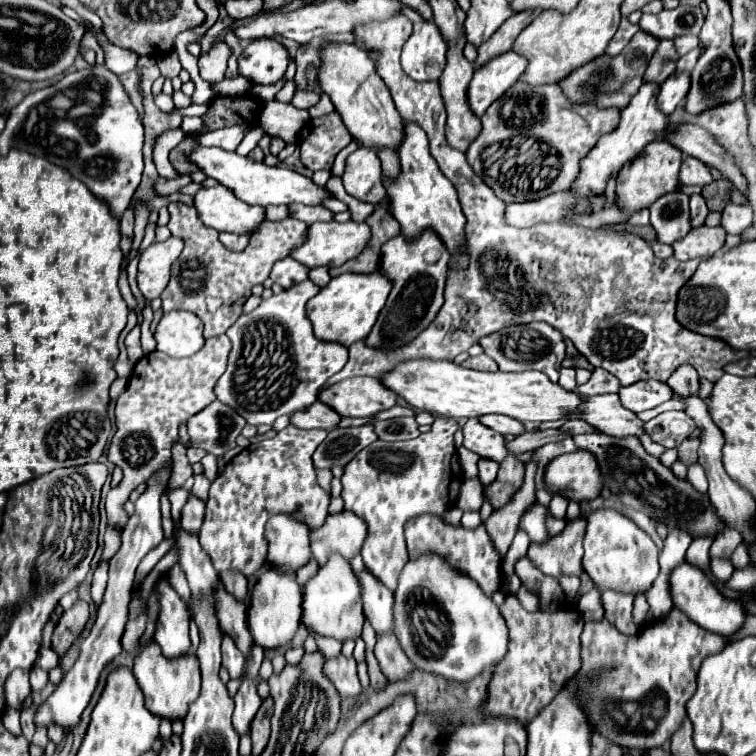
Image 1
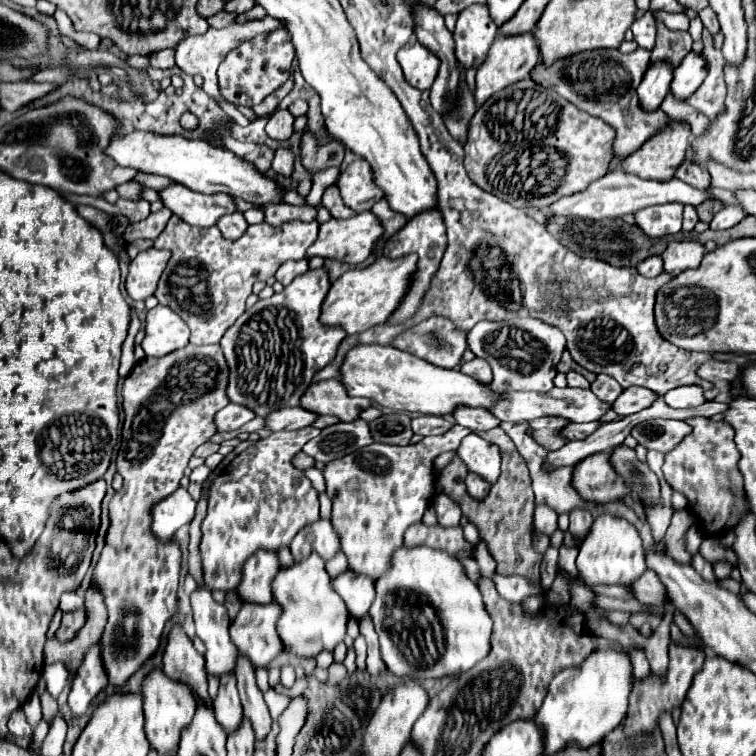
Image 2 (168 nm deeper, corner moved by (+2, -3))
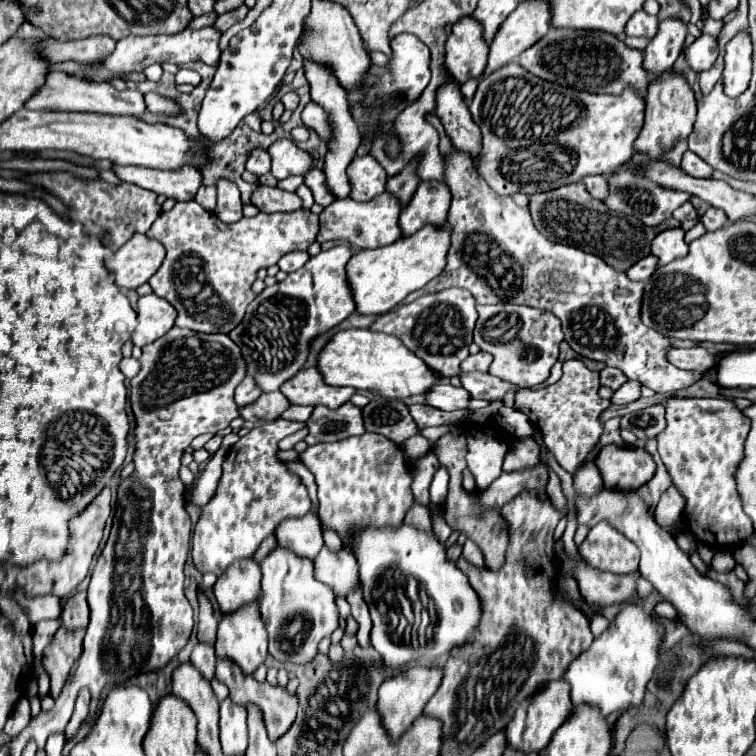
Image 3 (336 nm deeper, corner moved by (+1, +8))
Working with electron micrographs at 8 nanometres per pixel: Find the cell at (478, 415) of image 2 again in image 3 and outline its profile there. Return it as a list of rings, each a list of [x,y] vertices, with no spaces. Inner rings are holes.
[[[443,381],[437,385],[437,389],[431,389],[431,393],[427,393],[427,403],[437,409],[443,409],[443,411],[469,409],[471,395],[467,389],[453,387],[447,381]]]

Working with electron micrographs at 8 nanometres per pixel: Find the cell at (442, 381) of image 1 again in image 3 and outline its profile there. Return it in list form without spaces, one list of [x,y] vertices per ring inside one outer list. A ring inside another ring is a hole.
[[[371,329],[339,331],[319,353],[319,371],[323,371],[329,385],[347,385],[391,399],[425,395],[441,381],[439,373],[411,353],[397,337],[375,333]]]

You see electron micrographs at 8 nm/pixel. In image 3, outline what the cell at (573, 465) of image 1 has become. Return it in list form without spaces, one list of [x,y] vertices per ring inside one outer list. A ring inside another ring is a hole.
[[[607,445],[603,447],[597,455],[595,455],[595,465],[603,477],[603,485],[609,491],[615,493],[629,493],[639,489],[641,485],[645,485],[653,473],[655,473],[655,463],[651,463],[649,453],[643,447],[617,447],[617,445]]]

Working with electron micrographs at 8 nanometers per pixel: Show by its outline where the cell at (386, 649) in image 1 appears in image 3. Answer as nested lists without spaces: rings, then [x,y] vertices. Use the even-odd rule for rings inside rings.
[[[357,589],[355,593],[351,593],[351,597],[347,597],[347,601],[351,603],[351,615],[355,617],[355,621],[359,623],[359,631],[357,631],[357,641],[363,649],[371,647],[369,643],[369,633],[371,633],[371,617],[369,617],[369,609],[367,603],[361,595],[361,591]]]

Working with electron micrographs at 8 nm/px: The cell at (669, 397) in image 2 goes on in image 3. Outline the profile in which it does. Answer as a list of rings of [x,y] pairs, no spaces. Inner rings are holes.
[[[669,397],[667,429],[659,433],[659,455],[673,485],[687,499],[685,521],[697,541],[715,549],[739,547],[753,533],[751,519],[741,509],[741,495],[735,483],[735,469],[743,457],[743,443],[749,433],[747,417],[729,399]]]

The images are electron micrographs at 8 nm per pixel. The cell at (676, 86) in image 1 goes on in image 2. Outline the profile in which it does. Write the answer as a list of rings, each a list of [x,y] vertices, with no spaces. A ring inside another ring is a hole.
[[[696,52],[686,54],[682,58],[682,64],[674,70],[670,92],[680,100],[690,98],[696,92],[696,88],[704,82],[706,72],[708,72],[708,64],[702,54],[696,54]]]

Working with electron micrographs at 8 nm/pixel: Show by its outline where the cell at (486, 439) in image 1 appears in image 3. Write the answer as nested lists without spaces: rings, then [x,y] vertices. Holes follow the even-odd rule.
[[[491,431],[479,435],[467,433],[467,467],[479,489],[487,489],[501,475],[503,457],[507,451],[507,443]]]

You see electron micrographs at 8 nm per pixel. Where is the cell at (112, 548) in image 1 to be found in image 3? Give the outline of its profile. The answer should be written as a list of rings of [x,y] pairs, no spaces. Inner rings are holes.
[[[59,627],[51,643],[45,647],[43,667],[51,677],[51,697],[59,697],[73,665],[81,657],[83,637],[85,637],[85,629],[67,631],[65,627]]]

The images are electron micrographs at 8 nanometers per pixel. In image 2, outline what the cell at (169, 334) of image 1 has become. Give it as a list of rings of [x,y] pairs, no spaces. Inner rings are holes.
[[[156,306],[146,314],[146,336],[142,350],[146,356],[164,356],[188,344],[190,330],[184,320],[166,306]]]

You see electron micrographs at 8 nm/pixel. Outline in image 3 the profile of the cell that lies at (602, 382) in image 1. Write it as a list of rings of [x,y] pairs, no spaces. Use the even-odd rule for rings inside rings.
[[[605,367],[605,369],[601,371],[601,385],[603,385],[603,387],[609,387],[609,389],[615,391],[615,389],[619,389],[625,381],[627,381],[625,373],[619,371],[619,369],[615,369],[615,367]]]

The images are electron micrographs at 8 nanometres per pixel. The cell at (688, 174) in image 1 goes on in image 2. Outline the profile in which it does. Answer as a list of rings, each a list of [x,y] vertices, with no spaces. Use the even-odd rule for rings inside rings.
[[[684,160],[680,164],[680,168],[676,170],[676,178],[680,178],[682,182],[694,186],[694,188],[710,188],[710,174],[704,166],[692,162],[692,160]]]

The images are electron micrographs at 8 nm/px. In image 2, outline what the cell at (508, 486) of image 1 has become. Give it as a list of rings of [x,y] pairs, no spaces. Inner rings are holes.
[[[500,428],[500,452],[502,452],[502,474],[498,482],[490,488],[488,496],[482,500],[474,500],[466,494],[465,478],[469,471],[458,454],[450,460],[450,464],[440,472],[438,482],[452,500],[458,502],[462,514],[478,528],[480,540],[486,542],[490,554],[496,560],[498,574],[518,574],[528,578],[530,582],[540,580],[540,562],[542,556],[532,548],[532,520],[534,520],[534,492],[530,488],[530,474],[526,472],[526,462],[516,450],[514,442]]]

